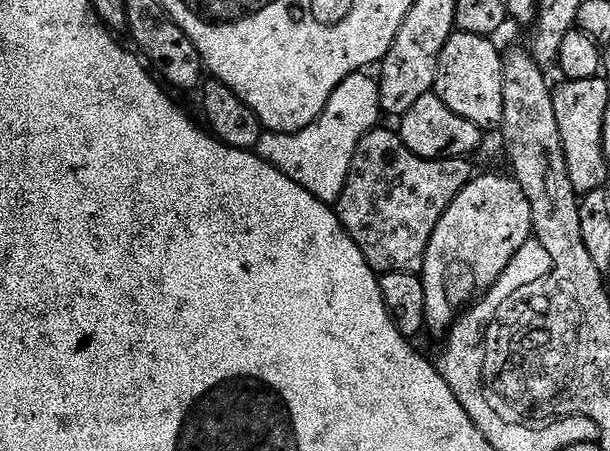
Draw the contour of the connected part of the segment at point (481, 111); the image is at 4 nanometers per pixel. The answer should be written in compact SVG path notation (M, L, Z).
M453 32L450 40L442 48L442 56L438 60L438 72L434 93L440 97L442 104L450 108L450 112L458 112L462 120L470 120L470 124L485 132L499 131L502 124L502 68L504 60L501 47L495 46L492 38L483 38L473 34Z

